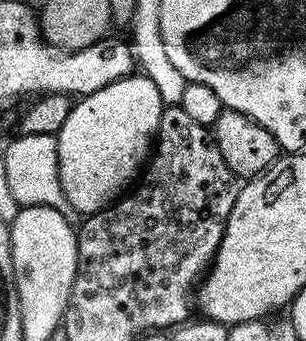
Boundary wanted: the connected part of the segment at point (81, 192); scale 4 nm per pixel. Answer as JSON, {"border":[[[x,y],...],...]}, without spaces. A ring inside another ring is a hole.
{"border":[[[132,73],[125,78],[113,81],[91,95],[84,95],[72,106],[64,124],[57,134],[59,154],[59,176],[61,189],[80,213],[103,211],[111,206],[136,182],[153,151],[153,140],[160,126],[161,104],[159,105],[160,85],[154,78],[142,73]]]}

